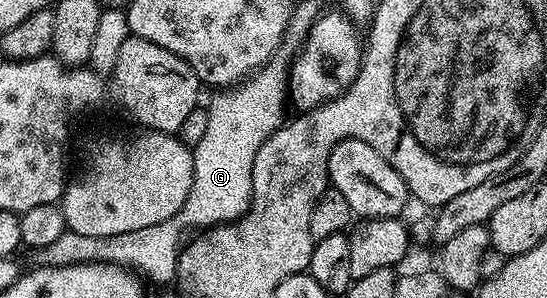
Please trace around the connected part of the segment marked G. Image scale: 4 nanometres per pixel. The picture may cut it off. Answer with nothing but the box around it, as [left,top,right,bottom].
[30,54,289,281]

